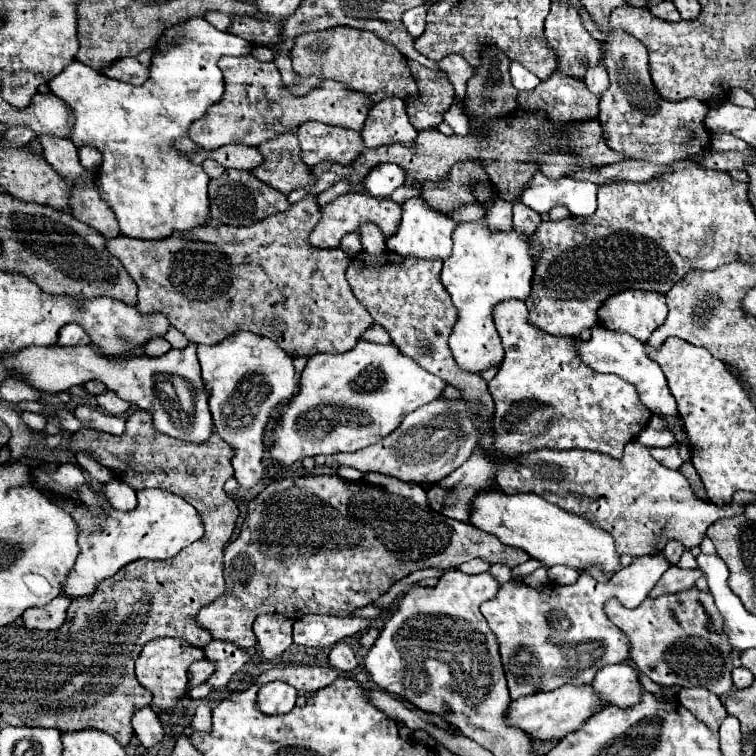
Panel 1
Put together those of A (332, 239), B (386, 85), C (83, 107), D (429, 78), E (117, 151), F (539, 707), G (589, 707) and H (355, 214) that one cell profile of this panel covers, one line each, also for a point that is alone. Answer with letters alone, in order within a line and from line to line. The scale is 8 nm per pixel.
A H
B
C E
D
F G

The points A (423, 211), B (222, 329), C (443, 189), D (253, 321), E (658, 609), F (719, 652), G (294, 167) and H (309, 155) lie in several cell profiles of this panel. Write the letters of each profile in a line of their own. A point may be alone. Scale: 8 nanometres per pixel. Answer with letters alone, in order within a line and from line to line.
A
B D
C
E F
G
H

